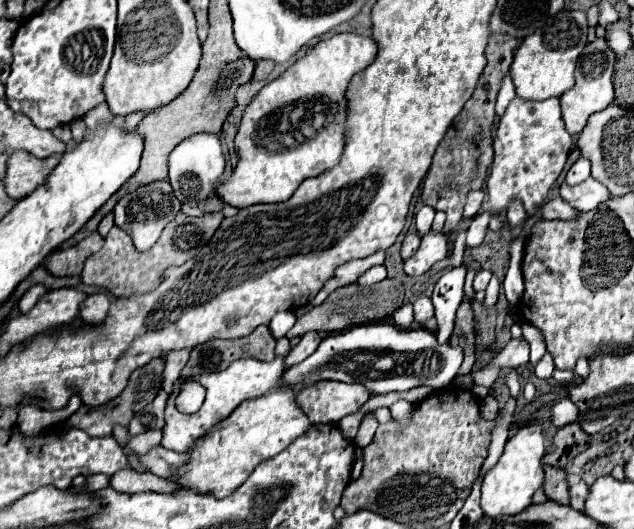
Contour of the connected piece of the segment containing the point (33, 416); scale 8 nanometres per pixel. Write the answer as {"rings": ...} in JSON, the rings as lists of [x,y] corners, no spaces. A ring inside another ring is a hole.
{"rings":[[[29,404],[29,406],[23,406],[19,410],[17,428],[23,430],[23,434],[27,434],[31,438],[35,432],[41,432],[43,428],[49,428],[51,424],[57,424],[59,420],[67,420],[69,416],[71,414],[65,414],[65,408],[55,410],[55,412],[47,412],[47,410],[41,410],[41,408]]]}

